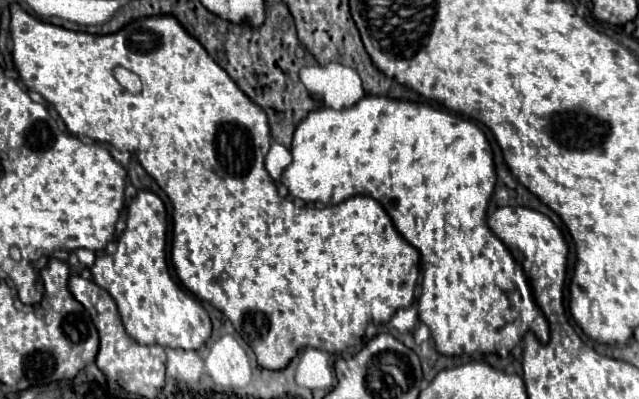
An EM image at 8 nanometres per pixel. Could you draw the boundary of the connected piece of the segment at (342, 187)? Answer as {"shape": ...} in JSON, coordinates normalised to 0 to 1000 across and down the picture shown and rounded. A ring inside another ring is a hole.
{"shape":[[[573,238],[535,278],[501,273],[482,283],[460,328],[454,378],[457,409],[444,424],[441,459],[457,494],[529,514],[554,494],[554,479],[579,489],[604,524],[623,584],[657,629],[660,739],[654,749],[654,794],[673,820],[685,885],[739,890],[751,880],[792,895],[829,820],[848,865],[858,860],[858,810],[836,759],[820,679],[761,564],[761,524],[776,434],[770,368],[745,308],[701,278],[676,273],[673,263]]]}

